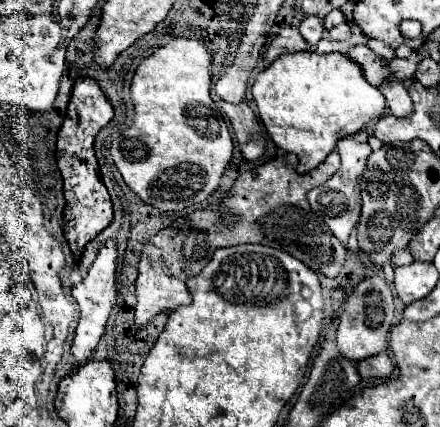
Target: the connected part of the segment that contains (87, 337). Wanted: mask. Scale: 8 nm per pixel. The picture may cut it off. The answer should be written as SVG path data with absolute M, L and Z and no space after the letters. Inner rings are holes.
M106 240L102 250L98 252L94 264L90 266L86 280L82 280L78 286L72 288L72 298L80 306L80 320L78 320L74 342L72 342L72 356L74 356L72 366L78 368L92 358L94 348L104 334L104 326L112 312L112 306L116 304L116 244L114 244L114 240Z

